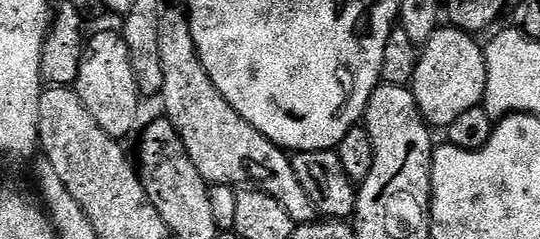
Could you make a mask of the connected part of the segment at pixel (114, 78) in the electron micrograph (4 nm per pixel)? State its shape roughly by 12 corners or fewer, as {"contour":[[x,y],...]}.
{"contour":[[124,34],[88,40],[75,84],[99,129],[125,141],[143,96]]}

